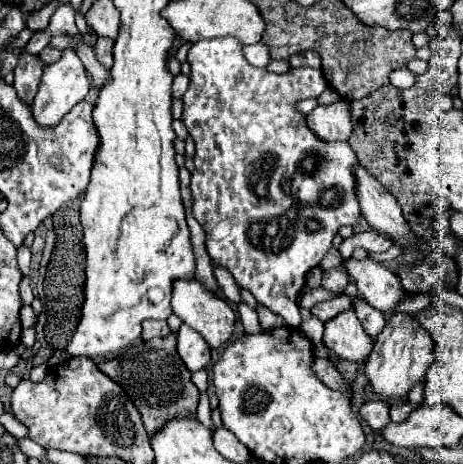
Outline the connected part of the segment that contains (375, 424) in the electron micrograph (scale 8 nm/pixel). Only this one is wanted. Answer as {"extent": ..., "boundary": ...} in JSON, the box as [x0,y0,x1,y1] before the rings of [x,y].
{"extent":[359,401,391,433],"boundary":[[[367,401],[359,409],[361,419],[375,431],[379,433],[391,419],[389,419],[389,405],[385,401]]]}

